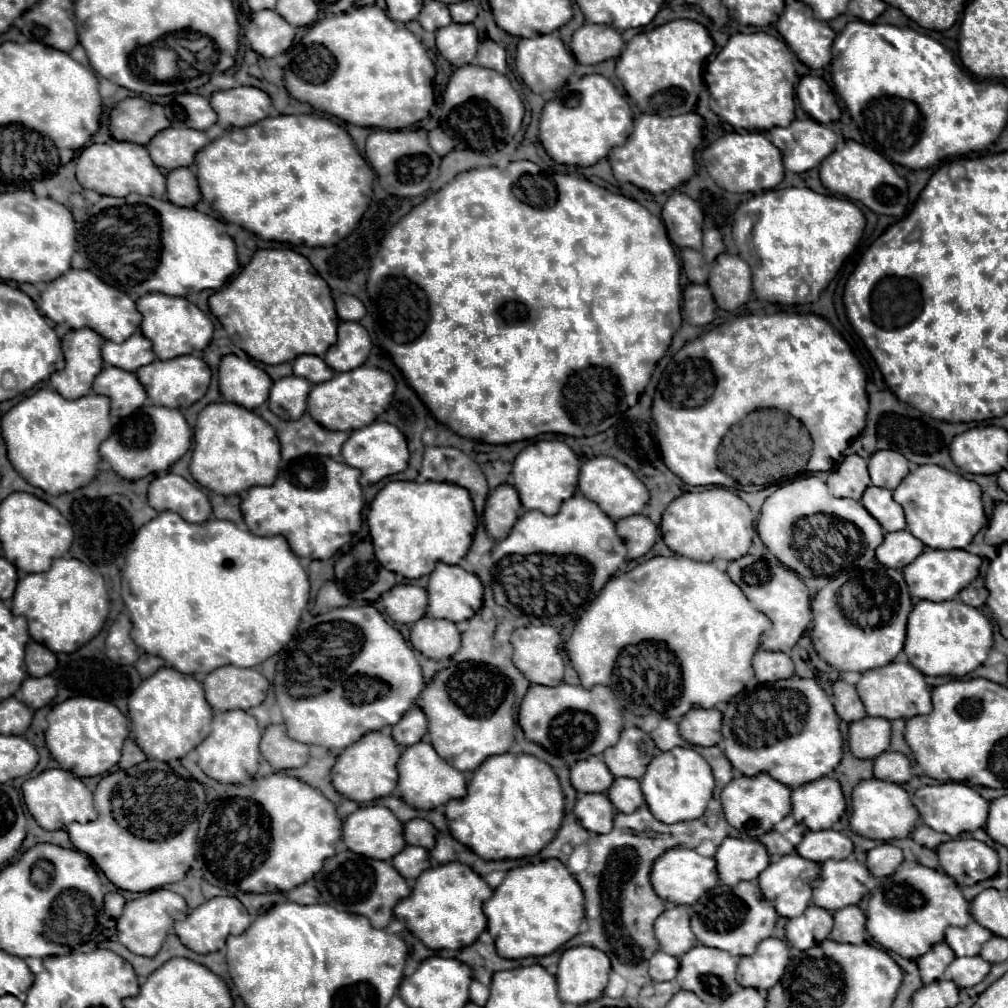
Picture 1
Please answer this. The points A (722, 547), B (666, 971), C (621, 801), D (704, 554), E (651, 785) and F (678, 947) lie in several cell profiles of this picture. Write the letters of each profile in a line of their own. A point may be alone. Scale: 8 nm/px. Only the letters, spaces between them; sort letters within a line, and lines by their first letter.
A D
B
C
E
F

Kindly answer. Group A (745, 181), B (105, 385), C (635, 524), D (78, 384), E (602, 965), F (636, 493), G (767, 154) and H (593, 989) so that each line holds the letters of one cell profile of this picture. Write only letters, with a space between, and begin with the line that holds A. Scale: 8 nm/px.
A G
B
C
D
E H
F

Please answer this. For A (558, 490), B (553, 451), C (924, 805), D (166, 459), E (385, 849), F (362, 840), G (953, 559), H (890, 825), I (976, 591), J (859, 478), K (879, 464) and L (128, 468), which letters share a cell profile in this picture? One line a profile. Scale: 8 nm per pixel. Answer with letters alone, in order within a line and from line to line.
A B
C
D L
E F
G
H
I
J
K

